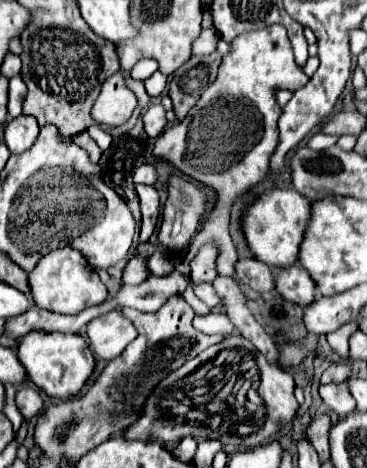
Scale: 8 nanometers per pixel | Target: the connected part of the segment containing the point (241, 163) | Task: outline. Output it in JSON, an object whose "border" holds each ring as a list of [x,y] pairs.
{"border":[[[281,25],[241,33],[231,41],[231,47],[233,51],[223,57],[215,83],[201,95],[199,103],[181,123],[175,123],[157,137],[153,149],[159,161],[205,185],[215,195],[215,203],[207,211],[201,231],[197,231],[181,261],[175,263],[175,269],[185,277],[191,277],[189,263],[203,245],[217,249],[217,273],[221,277],[233,275],[237,251],[229,237],[229,207],[241,193],[265,177],[271,155],[279,145],[277,121],[281,107],[275,99],[277,89],[295,91],[310,79],[295,65],[287,31]]]}

